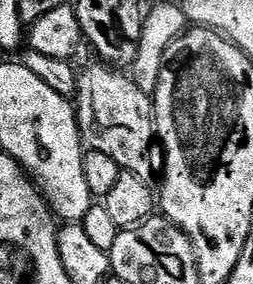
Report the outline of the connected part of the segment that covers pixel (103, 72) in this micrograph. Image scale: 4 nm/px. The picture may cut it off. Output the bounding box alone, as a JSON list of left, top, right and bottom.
[77,64,157,183]

